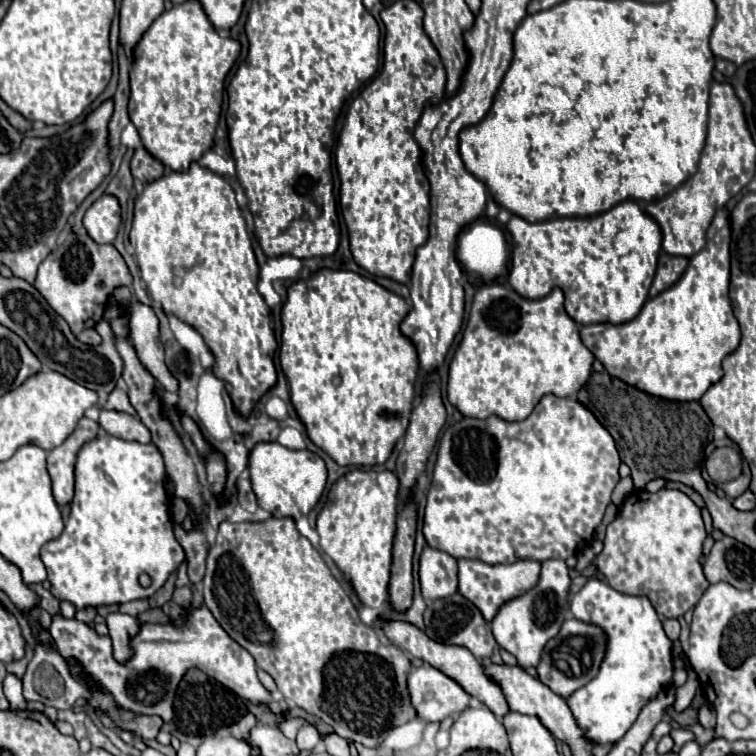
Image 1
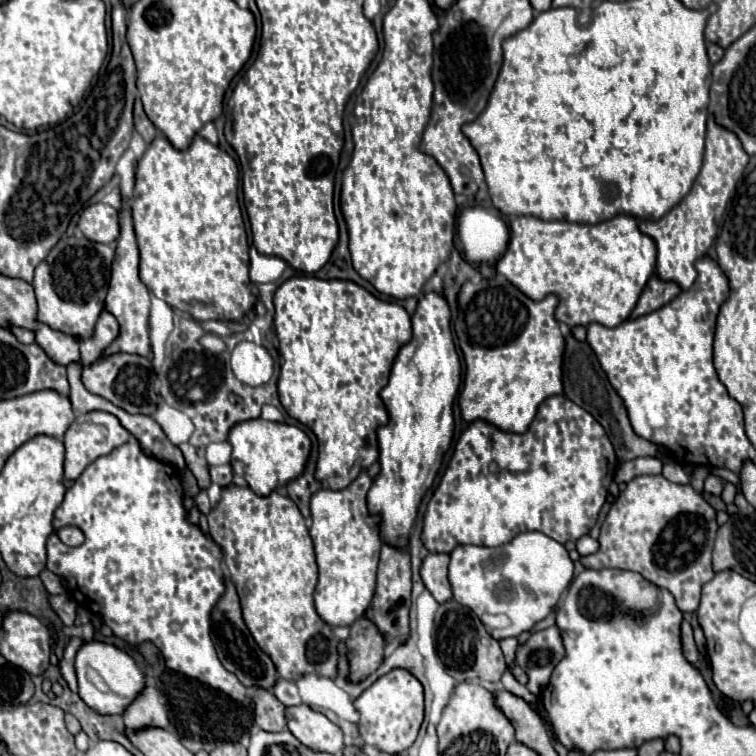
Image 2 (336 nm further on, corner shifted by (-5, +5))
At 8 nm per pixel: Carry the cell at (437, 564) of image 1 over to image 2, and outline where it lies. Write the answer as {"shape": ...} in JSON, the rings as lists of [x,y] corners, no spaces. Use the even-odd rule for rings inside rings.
{"shape":[[[429,554],[421,566],[423,584],[435,596],[435,600],[439,604],[451,598],[451,586],[447,580],[447,566],[449,566],[449,554]]]}

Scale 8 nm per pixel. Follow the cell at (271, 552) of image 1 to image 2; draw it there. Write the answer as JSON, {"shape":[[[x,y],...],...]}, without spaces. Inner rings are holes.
{"shape":[[[229,484],[221,492],[221,500],[209,512],[209,534],[223,548],[225,564],[229,576],[237,588],[243,620],[259,644],[259,648],[271,656],[277,666],[277,672],[291,680],[305,672],[315,672],[321,676],[335,676],[337,664],[337,642],[331,636],[331,628],[317,616],[313,606],[313,588],[317,584],[317,564],[313,554],[313,540],[305,526],[305,518],[289,496],[271,492],[269,496],[257,496],[251,488],[241,488]],[[295,620],[303,620],[303,626],[297,628]]]}

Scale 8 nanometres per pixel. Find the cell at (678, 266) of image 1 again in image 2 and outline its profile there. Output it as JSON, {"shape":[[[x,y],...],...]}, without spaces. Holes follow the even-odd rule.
{"shape":[[[655,274],[649,278],[647,286],[643,288],[639,300],[637,300],[637,306],[633,308],[631,312],[631,318],[637,318],[637,316],[645,316],[649,312],[655,312],[657,308],[663,308],[665,304],[669,304],[669,300],[673,300],[677,294],[679,294],[679,286],[673,284],[673,282],[663,282],[659,280]]]}

